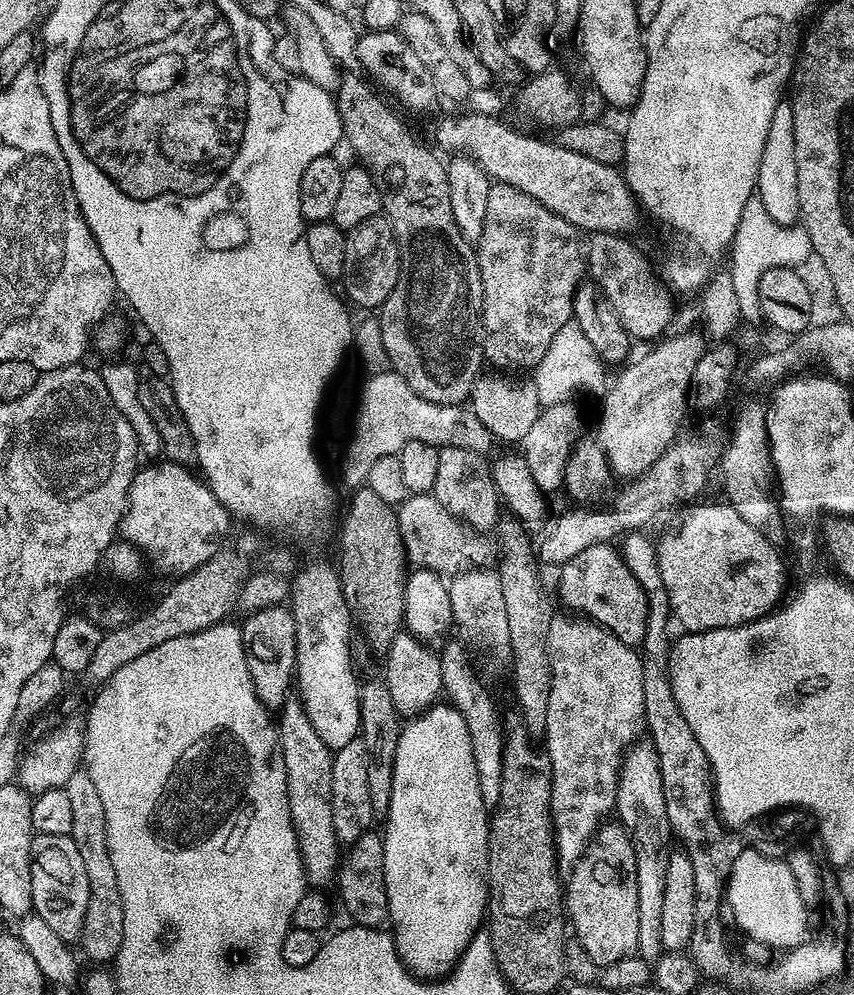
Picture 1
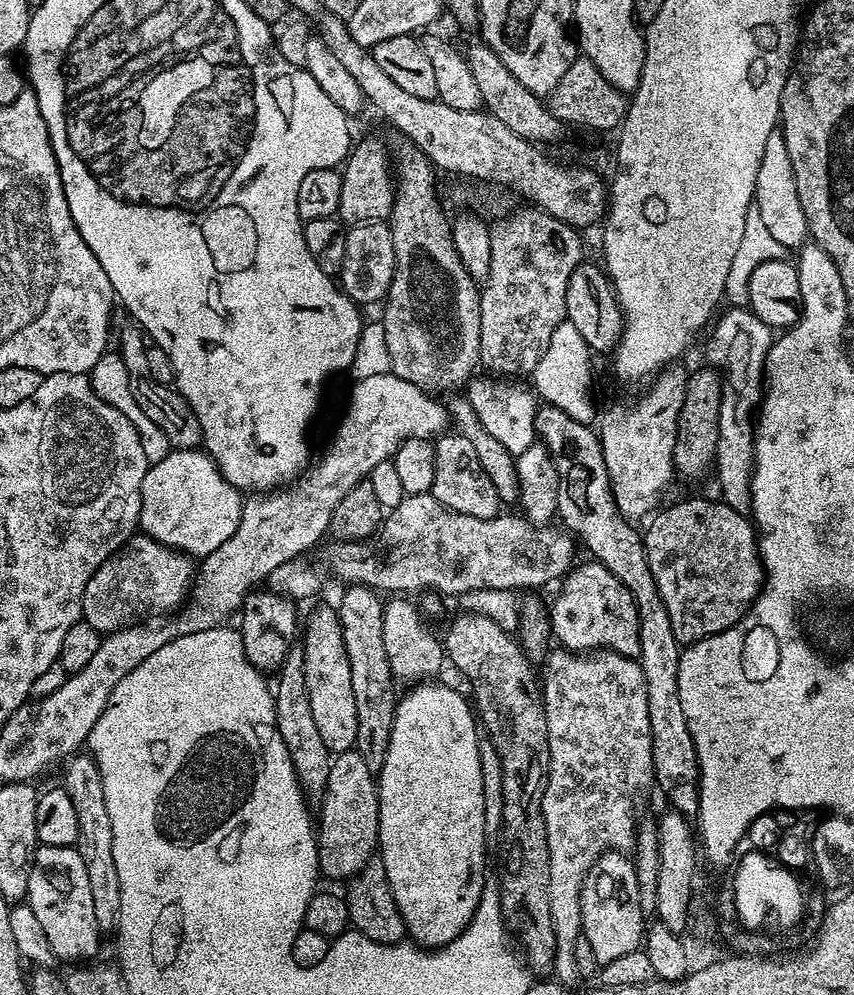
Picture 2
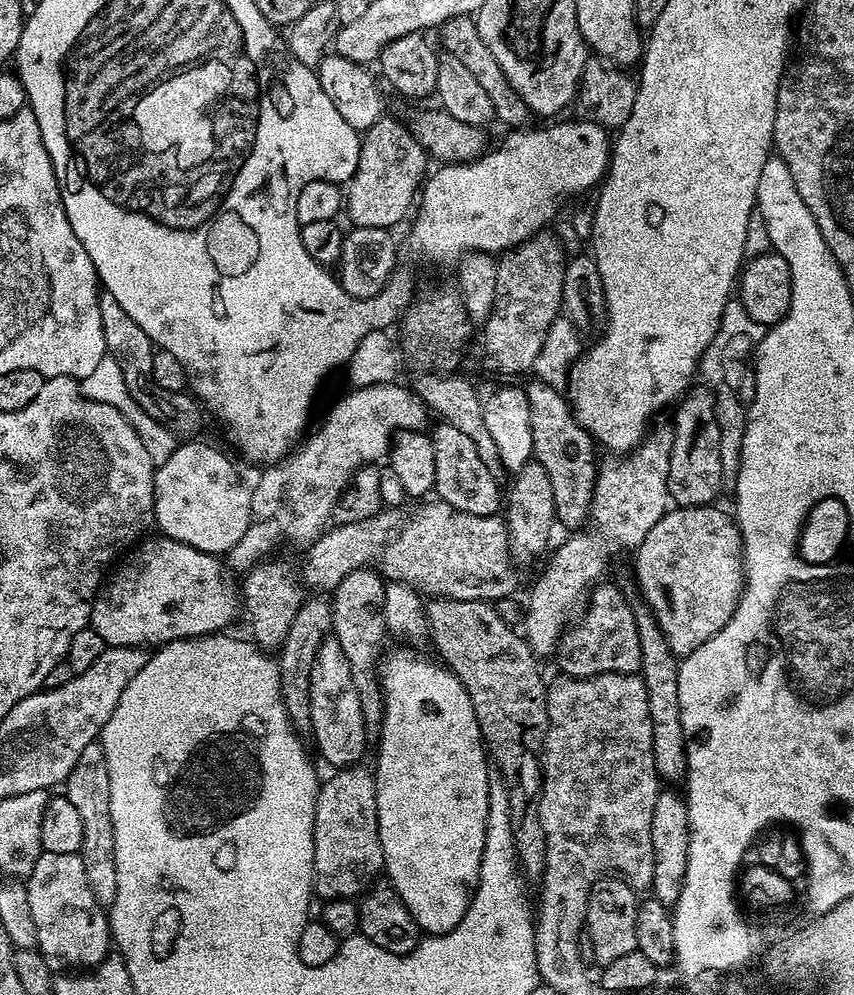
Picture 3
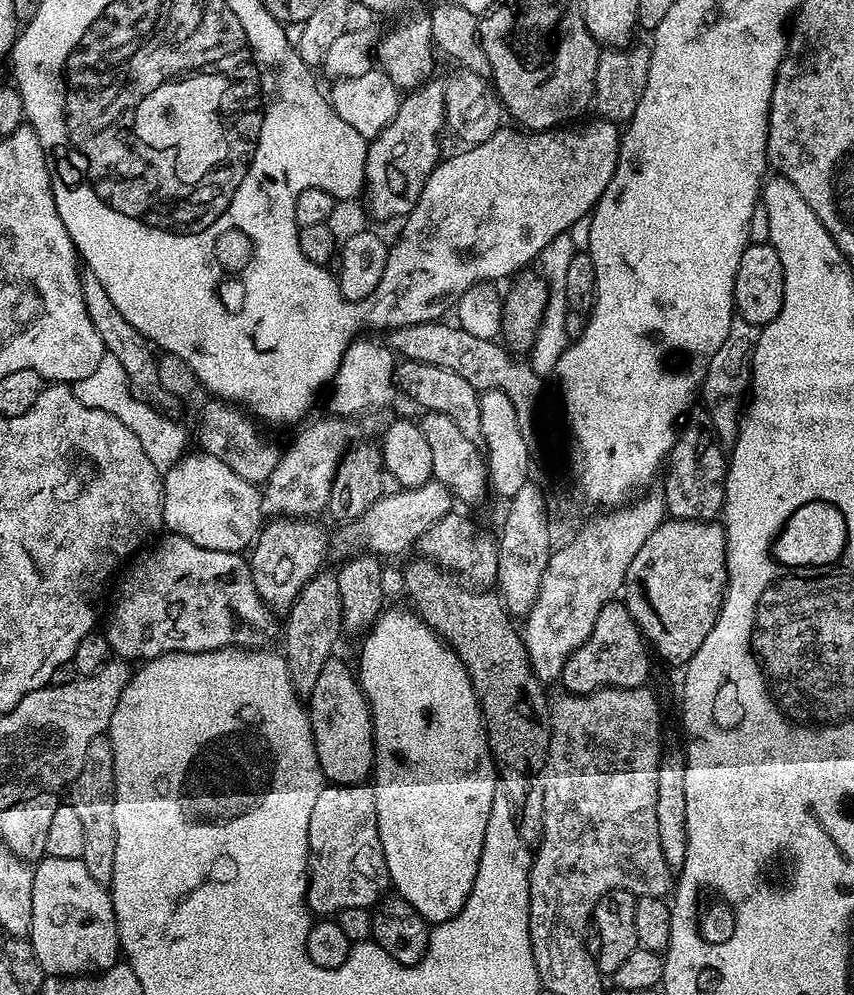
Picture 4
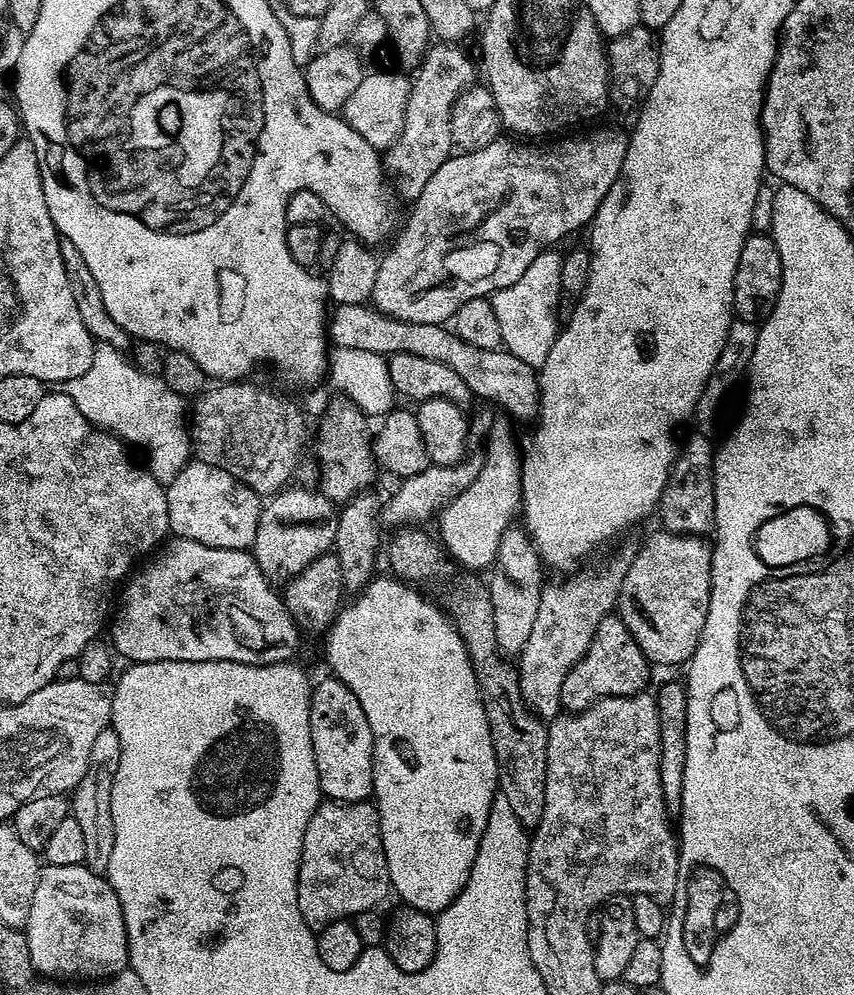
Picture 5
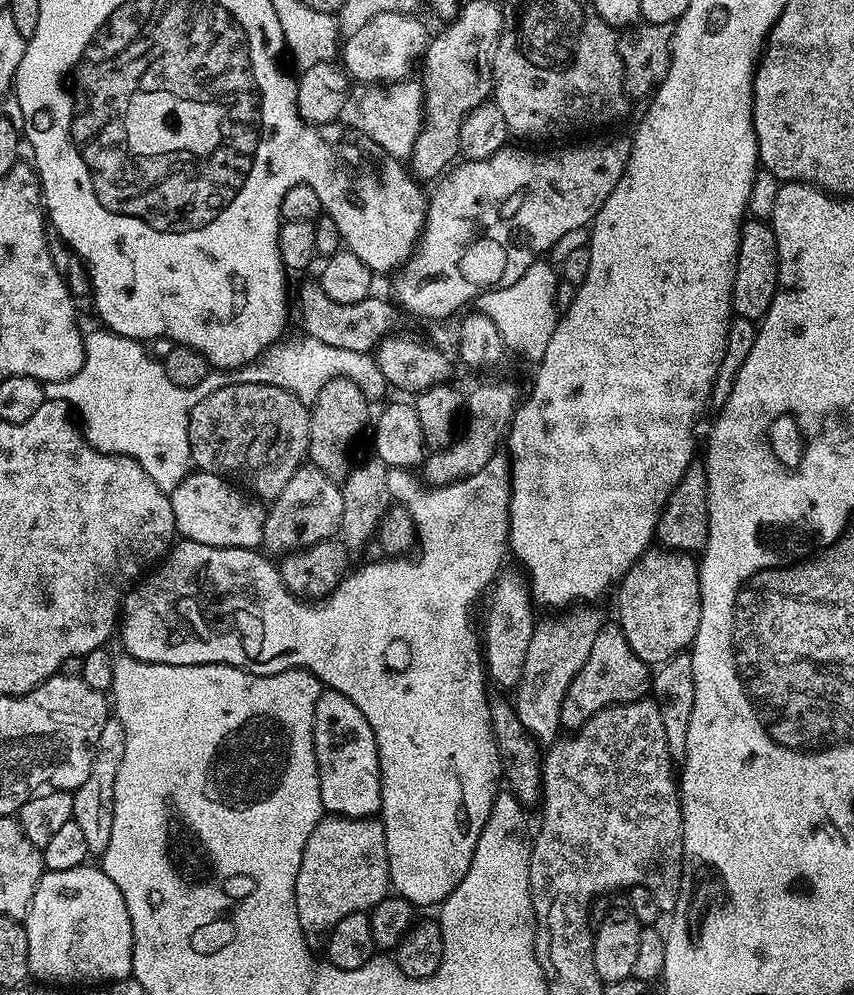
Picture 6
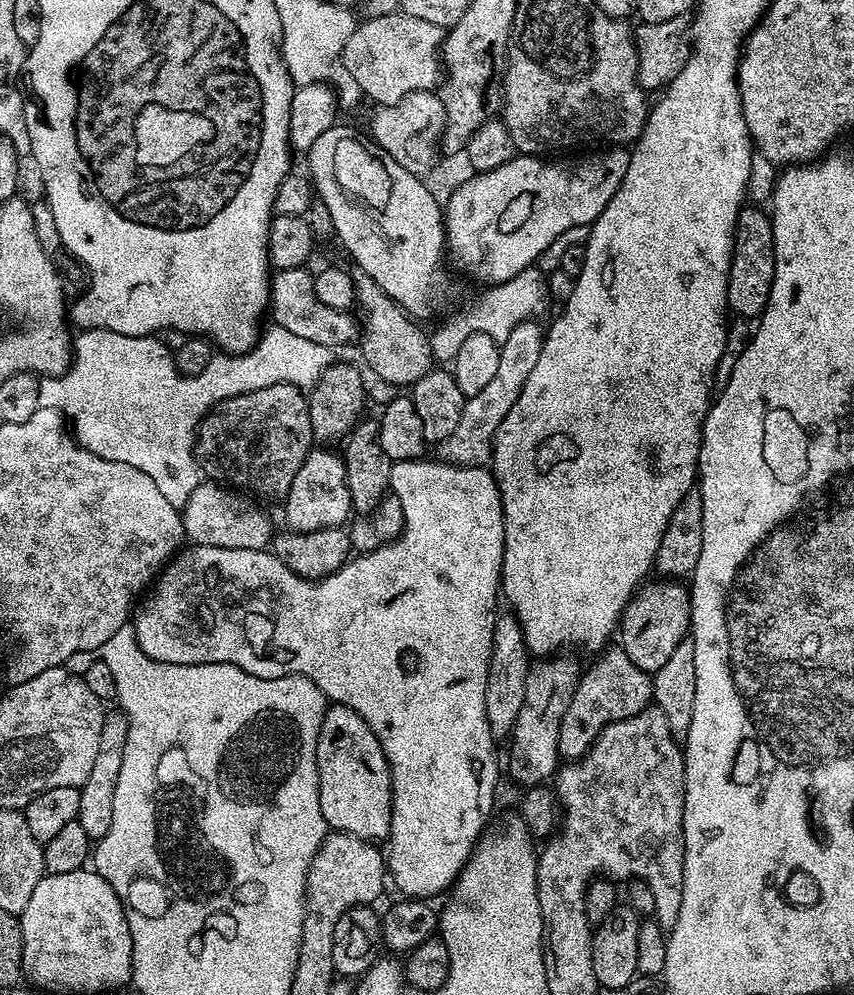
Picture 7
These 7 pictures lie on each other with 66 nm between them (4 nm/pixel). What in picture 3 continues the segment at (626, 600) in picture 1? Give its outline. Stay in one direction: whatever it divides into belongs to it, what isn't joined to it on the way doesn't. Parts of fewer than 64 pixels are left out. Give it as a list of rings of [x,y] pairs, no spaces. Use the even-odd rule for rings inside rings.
[[[601,582],[592,590],[583,609],[584,621],[569,627],[560,637],[558,657],[565,677],[581,680],[607,672],[636,674],[642,662],[642,646],[638,646],[638,626],[626,598],[615,583]]]

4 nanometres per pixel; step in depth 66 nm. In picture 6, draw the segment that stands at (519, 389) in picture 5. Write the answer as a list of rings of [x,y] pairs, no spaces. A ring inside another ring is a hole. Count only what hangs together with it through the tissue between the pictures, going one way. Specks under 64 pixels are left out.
[[[319,283],[304,284],[294,296],[294,316],[300,319],[304,336],[312,336],[326,346],[338,346],[338,350],[354,350],[371,353],[387,336],[393,335],[400,324],[402,312],[391,299],[379,300],[379,295],[368,296],[362,302],[334,302],[326,298]]]

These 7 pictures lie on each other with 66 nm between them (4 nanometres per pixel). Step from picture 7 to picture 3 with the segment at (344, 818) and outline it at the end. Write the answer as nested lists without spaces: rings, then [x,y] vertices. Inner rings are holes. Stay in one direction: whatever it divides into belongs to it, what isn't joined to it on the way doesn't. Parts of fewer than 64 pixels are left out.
[[[335,638],[322,642],[318,650],[318,658],[314,662],[314,670],[310,678],[310,710],[312,711],[311,739],[316,739],[316,748],[320,756],[329,764],[329,769],[350,768],[361,763],[360,755],[364,752],[366,737],[362,722],[362,702],[358,702],[358,690],[354,690],[354,677],[350,674],[350,662],[346,662],[346,654],[342,654],[342,646],[338,646]]]

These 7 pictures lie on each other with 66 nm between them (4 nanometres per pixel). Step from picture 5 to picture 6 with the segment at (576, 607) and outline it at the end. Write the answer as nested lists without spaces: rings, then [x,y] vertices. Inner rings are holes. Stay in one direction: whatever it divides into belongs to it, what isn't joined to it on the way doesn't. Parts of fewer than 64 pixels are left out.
[[[569,611],[567,614],[564,614],[564,615],[569,614],[569,616],[564,616],[561,618],[561,620],[548,620],[545,622],[545,624],[544,621],[537,623],[536,629],[534,630],[534,638],[530,638],[530,650],[526,650],[526,662],[522,666],[522,678],[520,679],[520,684],[516,687],[516,689],[514,689],[514,696],[516,696],[516,702],[514,701],[514,709],[516,711],[517,718],[521,720],[522,726],[529,733],[529,735],[532,736],[533,740],[536,741],[537,745],[540,746],[551,746],[555,744],[558,737],[561,735],[562,729],[560,727],[560,719],[562,718],[562,702],[566,698],[566,690],[570,690],[570,682],[574,682],[574,674],[578,674],[578,670],[582,670],[582,666],[586,666],[586,658],[590,658],[590,646],[594,646],[594,638],[598,634],[598,630],[600,629],[600,625],[602,623],[602,617],[600,617],[599,614],[596,612],[572,612],[572,613],[571,612],[572,611]]]

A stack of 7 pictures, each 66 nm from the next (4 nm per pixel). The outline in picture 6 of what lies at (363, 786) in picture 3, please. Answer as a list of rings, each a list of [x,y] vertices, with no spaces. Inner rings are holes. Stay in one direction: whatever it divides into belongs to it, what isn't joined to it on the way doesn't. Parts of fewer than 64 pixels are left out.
[[[325,815],[314,826],[314,834],[306,842],[306,850],[302,854],[302,866],[298,866],[296,879],[296,909],[298,922],[302,926],[305,937],[323,937],[332,931],[342,918],[355,912],[369,913],[373,906],[382,902],[390,892],[388,879],[388,855],[386,854],[386,838],[384,826],[376,818],[355,820],[349,816]]]

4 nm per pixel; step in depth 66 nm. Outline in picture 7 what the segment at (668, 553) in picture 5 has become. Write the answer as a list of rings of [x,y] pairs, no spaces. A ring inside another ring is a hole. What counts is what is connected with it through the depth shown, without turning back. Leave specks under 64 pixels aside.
[[[656,578],[653,584],[645,582],[636,589],[631,602],[624,607],[618,625],[618,644],[629,656],[630,662],[638,666],[638,670],[649,674],[662,670],[662,665],[670,654],[674,654],[678,642],[689,635],[692,602],[689,589],[680,584],[683,583],[672,578]]]

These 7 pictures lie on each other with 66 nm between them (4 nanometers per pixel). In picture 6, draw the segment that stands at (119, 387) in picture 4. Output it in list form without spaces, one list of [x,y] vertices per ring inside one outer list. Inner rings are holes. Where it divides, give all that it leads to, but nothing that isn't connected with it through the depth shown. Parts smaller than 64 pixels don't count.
[[[99,331],[84,336],[82,370],[68,380],[45,383],[45,397],[63,400],[75,409],[91,448],[110,456],[134,458],[161,490],[171,494],[193,467],[188,441],[190,414],[206,394],[223,386],[225,377],[209,374],[199,387],[183,389],[170,382],[163,363],[155,360],[141,341],[131,335]]]

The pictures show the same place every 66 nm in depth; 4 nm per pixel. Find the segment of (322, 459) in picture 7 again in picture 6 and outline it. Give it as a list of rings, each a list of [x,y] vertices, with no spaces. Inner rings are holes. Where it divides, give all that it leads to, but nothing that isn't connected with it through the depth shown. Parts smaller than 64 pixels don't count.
[[[311,462],[305,463],[294,474],[294,478],[286,482],[282,494],[271,501],[264,518],[263,547],[269,553],[287,554],[298,548],[308,548],[323,540],[333,539],[339,533],[342,522],[340,490],[341,485],[331,480],[321,468]]]

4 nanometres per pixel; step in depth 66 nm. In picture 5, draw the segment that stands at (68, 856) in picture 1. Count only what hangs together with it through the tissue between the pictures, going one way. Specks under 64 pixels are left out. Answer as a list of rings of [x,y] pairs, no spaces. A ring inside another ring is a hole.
[[[82,864],[74,866],[47,865],[38,878],[34,906],[28,919],[30,958],[37,973],[44,978],[107,978],[117,976],[129,967],[128,935],[118,894],[99,872],[92,872]]]

